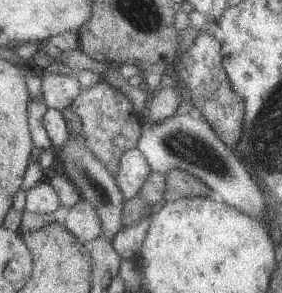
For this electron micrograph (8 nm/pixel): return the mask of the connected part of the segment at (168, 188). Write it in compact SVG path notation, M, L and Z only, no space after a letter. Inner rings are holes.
M169 170L165 173L164 201L173 202L173 200L189 197L207 198L210 192L211 190L201 180L197 180L187 172Z

